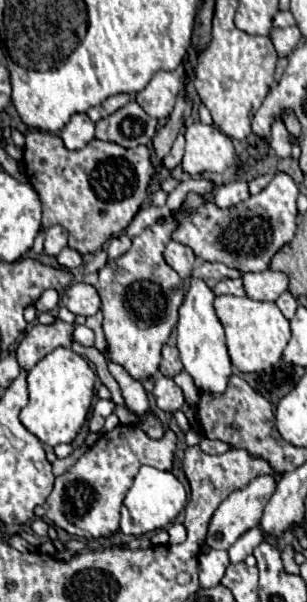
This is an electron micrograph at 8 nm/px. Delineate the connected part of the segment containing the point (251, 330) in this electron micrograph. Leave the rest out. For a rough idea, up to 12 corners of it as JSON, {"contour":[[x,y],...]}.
{"contour":[[217,296],[231,362],[263,372],[291,328],[275,302]]}

